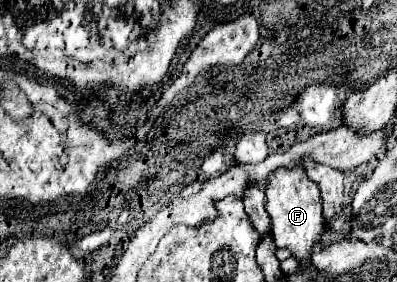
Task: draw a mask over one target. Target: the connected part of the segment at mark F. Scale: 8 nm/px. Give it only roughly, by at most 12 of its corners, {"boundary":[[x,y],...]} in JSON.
{"boundary":[[301,163],[265,183],[275,245],[307,265],[323,229],[319,187]]}

